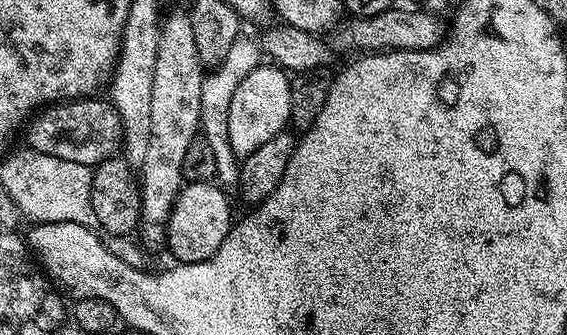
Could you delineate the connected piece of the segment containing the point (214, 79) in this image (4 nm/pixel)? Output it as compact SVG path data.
M241 37L234 41L232 46L234 57L229 57L218 73L205 74L202 81L202 109L200 110L200 131L203 137L210 143L214 153L216 176L215 182L221 188L235 188L240 181L241 160L236 158L234 149L230 149L230 133L228 132L228 118L230 117L230 97L234 97L234 89L246 77L248 71L253 71L261 66L262 51L252 39Z

